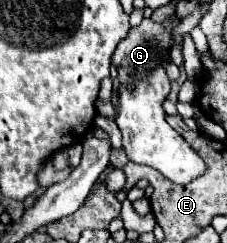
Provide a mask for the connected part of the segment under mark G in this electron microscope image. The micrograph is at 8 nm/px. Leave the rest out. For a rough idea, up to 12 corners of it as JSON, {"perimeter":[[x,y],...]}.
{"perimeter":[[152,19],[112,57],[132,163],[188,183],[206,163],[164,119],[170,33]]}

